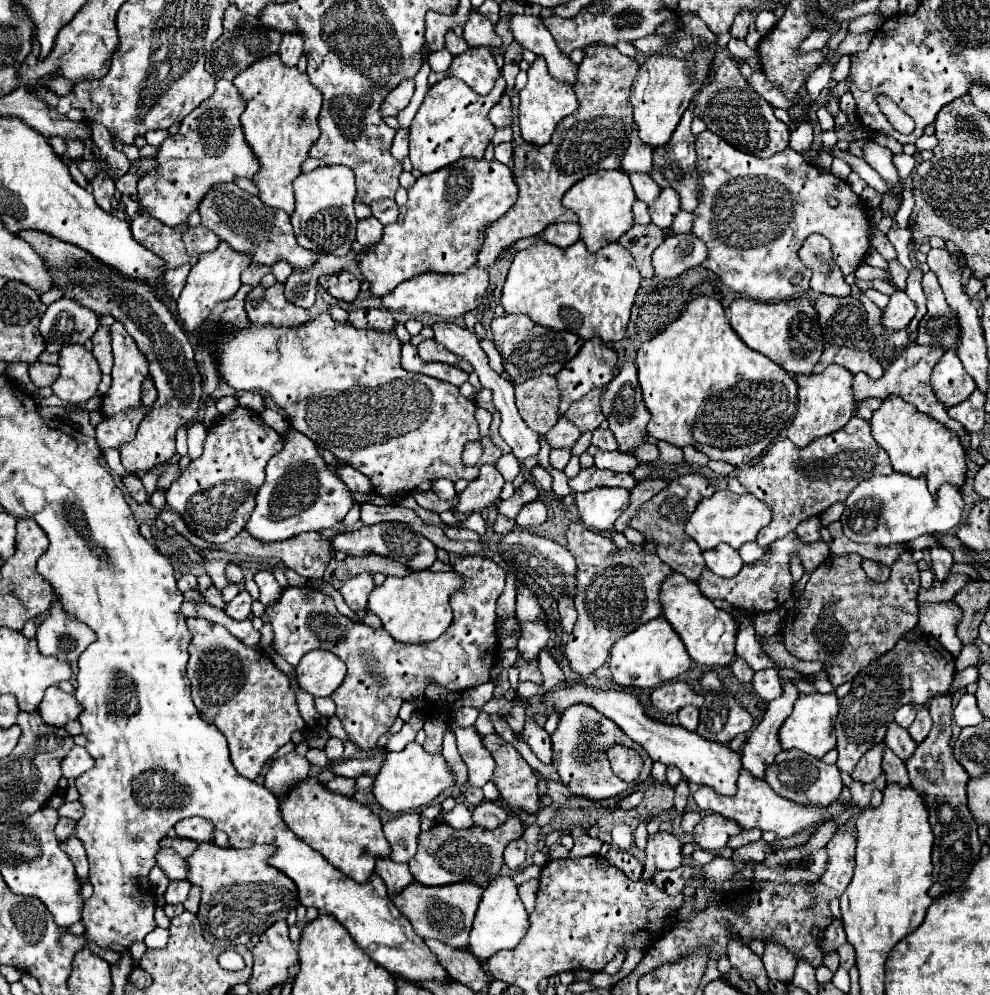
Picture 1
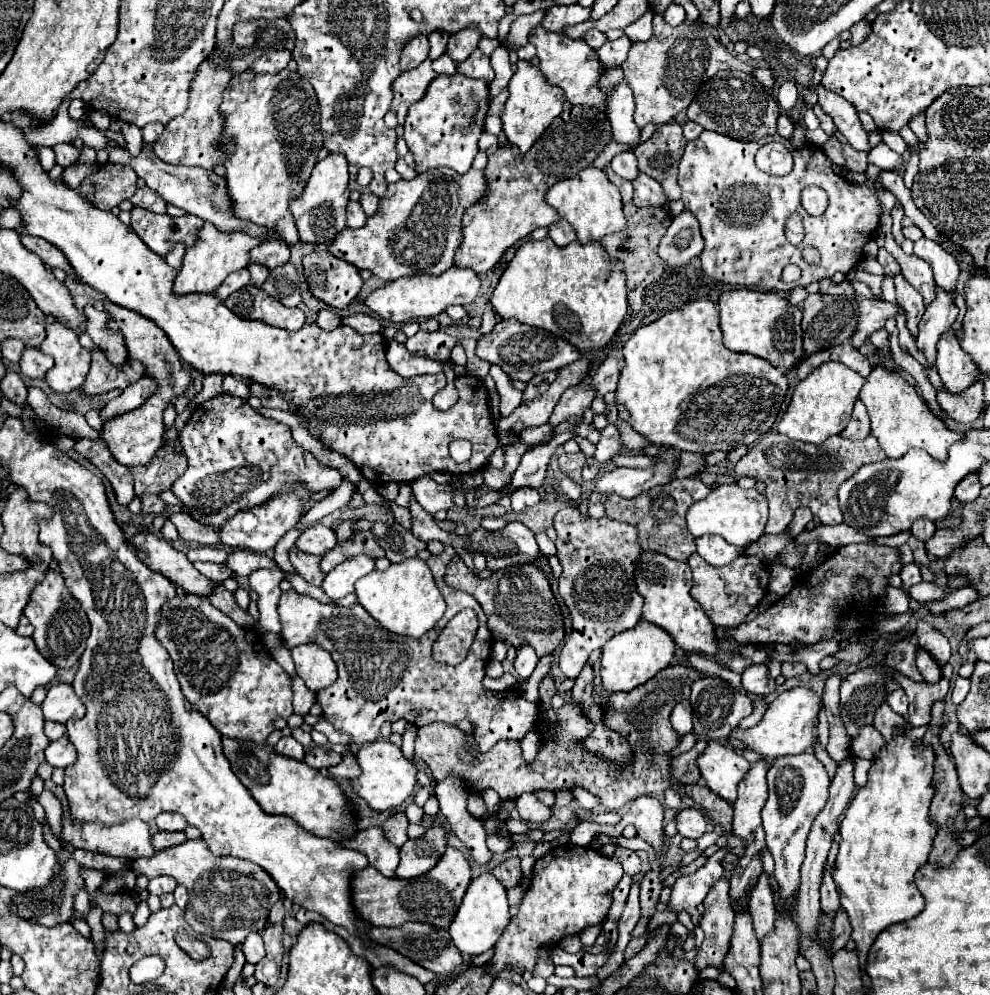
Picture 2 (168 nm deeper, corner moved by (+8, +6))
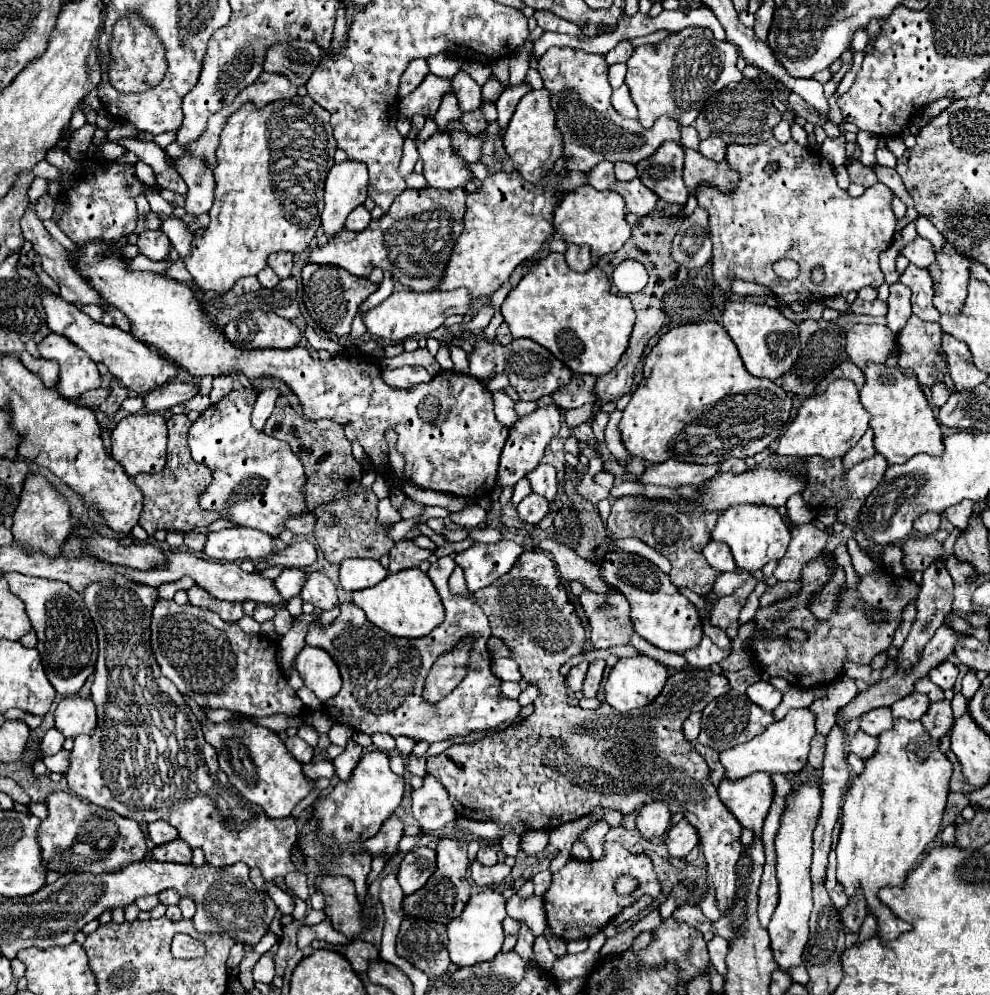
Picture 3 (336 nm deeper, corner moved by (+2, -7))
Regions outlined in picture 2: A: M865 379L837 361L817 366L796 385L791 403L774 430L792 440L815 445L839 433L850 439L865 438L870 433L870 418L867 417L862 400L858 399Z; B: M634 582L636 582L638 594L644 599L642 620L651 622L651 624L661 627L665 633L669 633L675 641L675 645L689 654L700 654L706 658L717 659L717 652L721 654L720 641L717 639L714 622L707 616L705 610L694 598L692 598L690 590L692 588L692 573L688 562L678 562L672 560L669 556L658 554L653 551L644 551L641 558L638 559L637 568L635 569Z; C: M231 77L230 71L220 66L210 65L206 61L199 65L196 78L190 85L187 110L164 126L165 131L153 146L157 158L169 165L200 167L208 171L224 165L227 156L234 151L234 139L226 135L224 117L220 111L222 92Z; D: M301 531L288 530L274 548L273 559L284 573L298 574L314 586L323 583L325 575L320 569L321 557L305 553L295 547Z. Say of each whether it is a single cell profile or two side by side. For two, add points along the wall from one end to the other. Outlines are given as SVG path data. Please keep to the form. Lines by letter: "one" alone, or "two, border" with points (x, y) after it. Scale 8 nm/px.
A: two, border (857, 398), (850, 415), (842, 432)
B: one
C: one
D: two, border (294, 546), (287, 554), (296, 573)

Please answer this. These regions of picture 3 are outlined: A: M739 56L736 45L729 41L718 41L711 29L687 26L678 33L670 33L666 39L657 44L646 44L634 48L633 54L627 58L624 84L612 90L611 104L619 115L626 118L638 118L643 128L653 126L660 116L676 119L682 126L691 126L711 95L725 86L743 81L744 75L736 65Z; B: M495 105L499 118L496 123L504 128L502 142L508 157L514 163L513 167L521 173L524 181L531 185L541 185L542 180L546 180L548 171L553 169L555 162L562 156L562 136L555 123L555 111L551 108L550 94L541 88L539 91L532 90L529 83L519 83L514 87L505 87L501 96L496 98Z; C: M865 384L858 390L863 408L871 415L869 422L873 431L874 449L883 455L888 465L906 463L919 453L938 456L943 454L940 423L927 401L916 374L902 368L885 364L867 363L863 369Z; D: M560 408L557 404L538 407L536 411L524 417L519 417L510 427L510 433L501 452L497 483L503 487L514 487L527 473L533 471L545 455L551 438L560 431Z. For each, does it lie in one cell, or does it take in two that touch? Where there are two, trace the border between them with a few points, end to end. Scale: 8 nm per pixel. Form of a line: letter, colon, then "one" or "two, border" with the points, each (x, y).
A: two, border (625, 83), (632, 102), (636, 106), (638, 117)
B: two, border (532, 90), (516, 104), (506, 124), (506, 128)
C: one
D: one

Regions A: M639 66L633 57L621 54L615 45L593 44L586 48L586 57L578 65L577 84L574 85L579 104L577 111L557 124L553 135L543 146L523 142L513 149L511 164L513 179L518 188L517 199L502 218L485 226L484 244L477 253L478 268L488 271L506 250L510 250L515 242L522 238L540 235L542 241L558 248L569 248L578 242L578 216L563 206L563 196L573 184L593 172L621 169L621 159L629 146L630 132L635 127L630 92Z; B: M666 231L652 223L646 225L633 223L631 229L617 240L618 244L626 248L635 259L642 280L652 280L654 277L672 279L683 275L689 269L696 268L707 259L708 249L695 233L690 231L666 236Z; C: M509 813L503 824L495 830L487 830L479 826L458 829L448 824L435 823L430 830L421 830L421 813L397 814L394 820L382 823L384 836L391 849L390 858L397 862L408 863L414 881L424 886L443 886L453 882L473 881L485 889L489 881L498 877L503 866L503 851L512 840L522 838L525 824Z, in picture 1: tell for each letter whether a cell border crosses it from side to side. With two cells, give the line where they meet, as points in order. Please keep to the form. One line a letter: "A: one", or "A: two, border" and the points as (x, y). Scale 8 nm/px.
A: two, border (577, 223), (571, 221), (551, 223), (540, 235)
B: two, border (666, 236), (651, 255), (654, 276)
C: two, border (421, 830), (417, 837), (416, 851), (408, 862)

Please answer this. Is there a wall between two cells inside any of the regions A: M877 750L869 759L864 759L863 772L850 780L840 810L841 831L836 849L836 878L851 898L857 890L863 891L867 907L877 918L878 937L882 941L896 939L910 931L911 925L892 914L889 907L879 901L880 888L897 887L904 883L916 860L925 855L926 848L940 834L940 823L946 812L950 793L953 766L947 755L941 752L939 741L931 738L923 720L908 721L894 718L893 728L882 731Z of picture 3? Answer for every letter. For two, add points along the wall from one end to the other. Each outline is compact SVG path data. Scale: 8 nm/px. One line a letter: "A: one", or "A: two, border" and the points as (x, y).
A: one

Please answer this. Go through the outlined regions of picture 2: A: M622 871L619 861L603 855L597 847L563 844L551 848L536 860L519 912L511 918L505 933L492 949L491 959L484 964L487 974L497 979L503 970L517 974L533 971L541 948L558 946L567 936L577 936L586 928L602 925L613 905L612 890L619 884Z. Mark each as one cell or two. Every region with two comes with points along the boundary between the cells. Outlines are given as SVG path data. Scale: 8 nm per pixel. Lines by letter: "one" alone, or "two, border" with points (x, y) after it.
A: one

